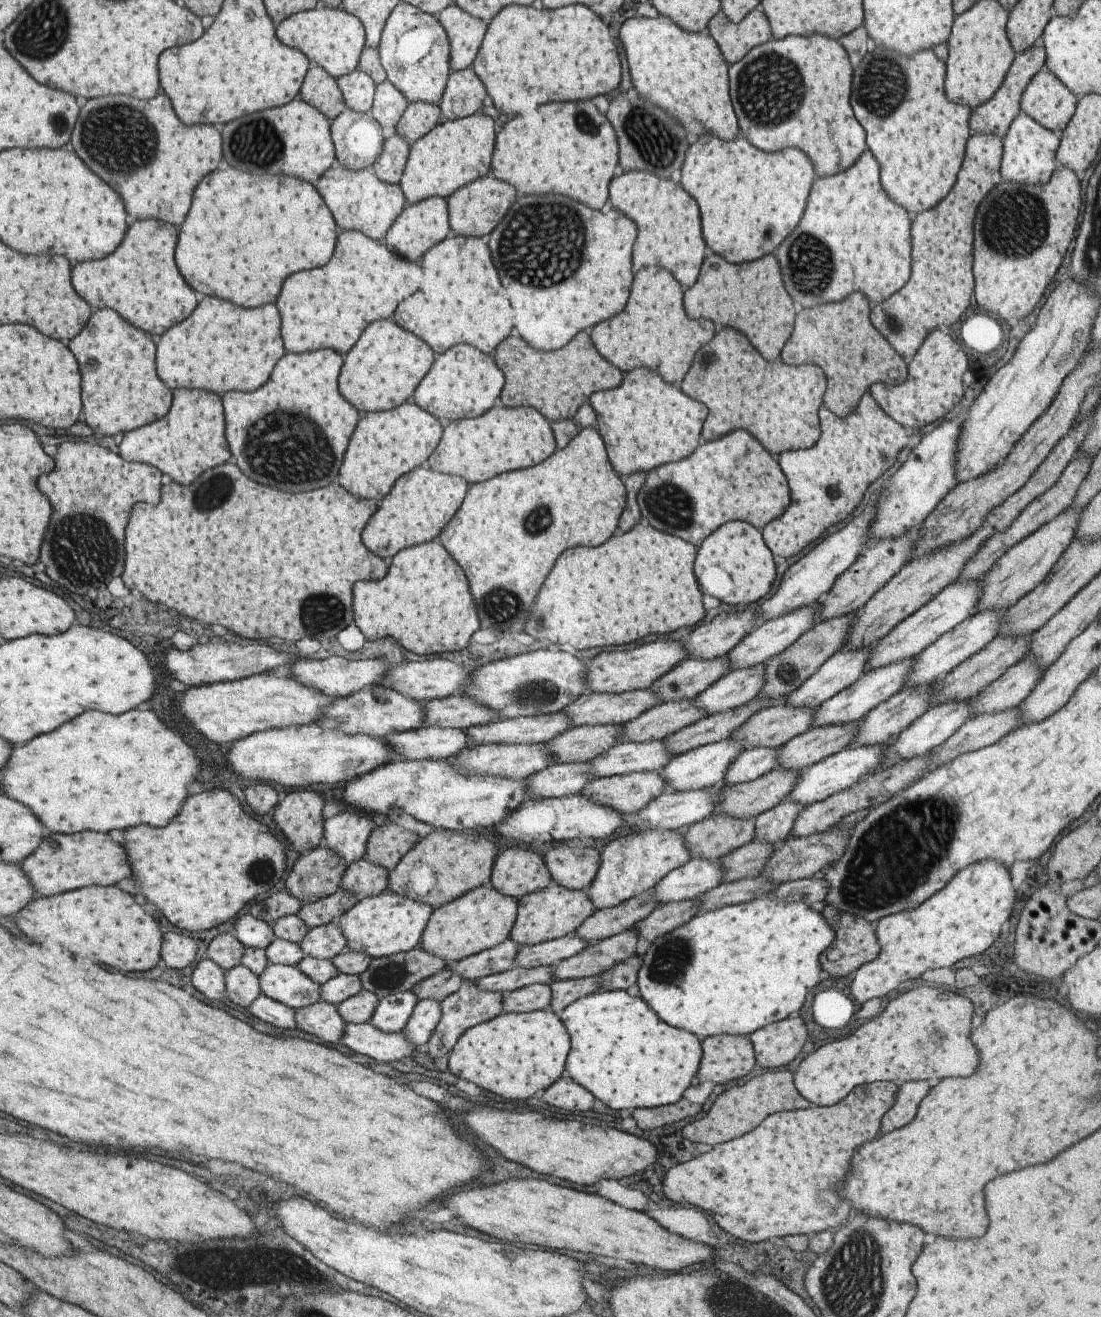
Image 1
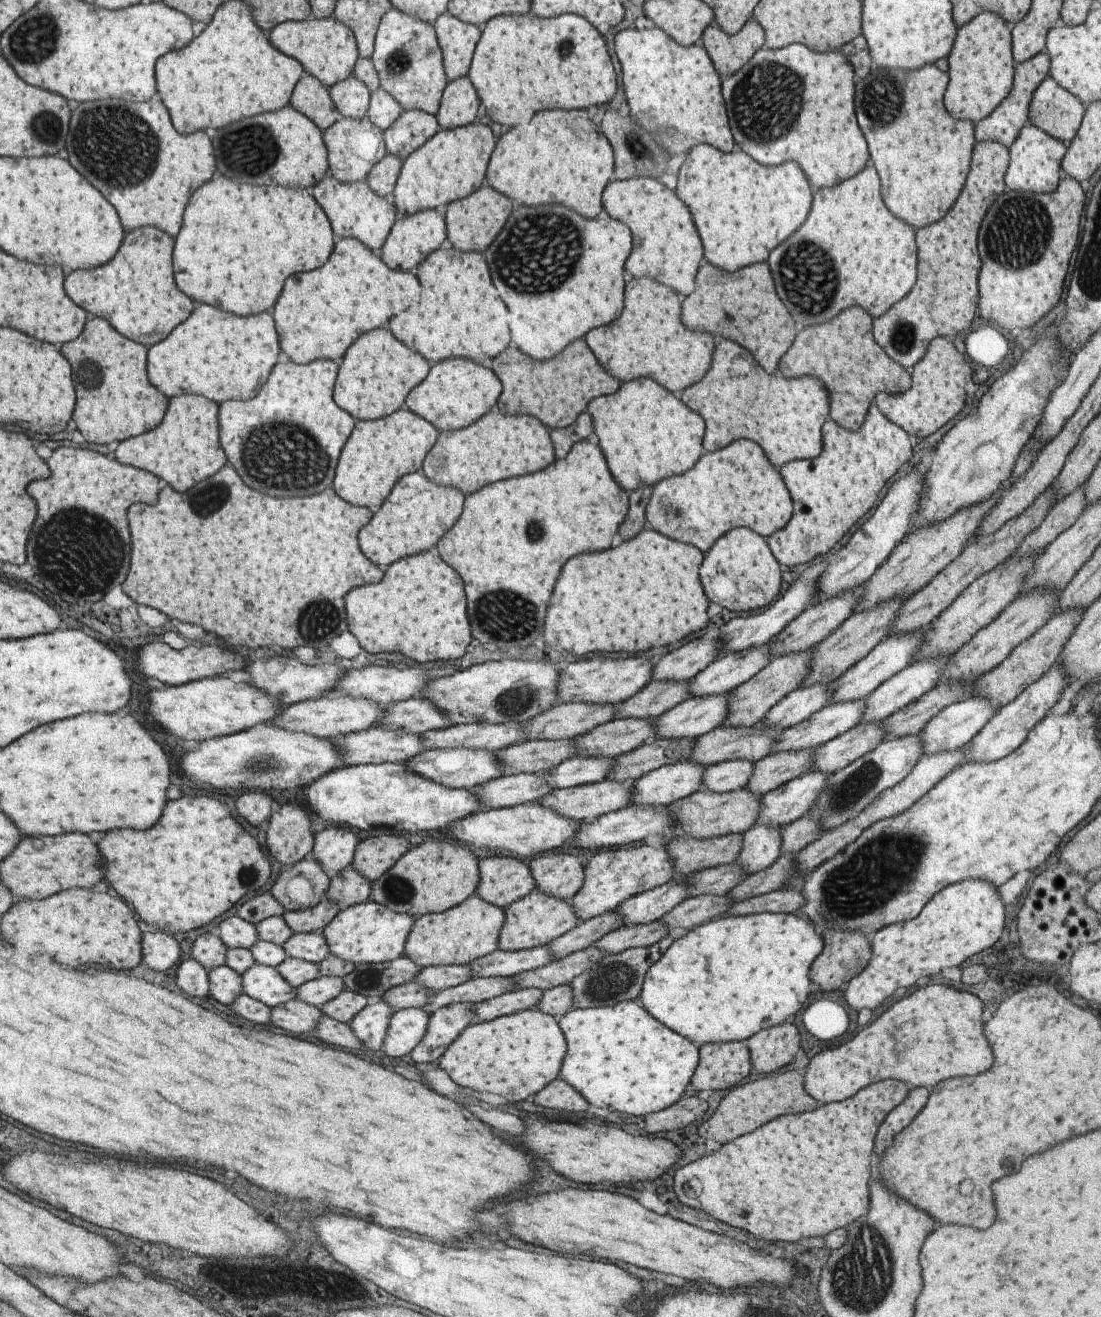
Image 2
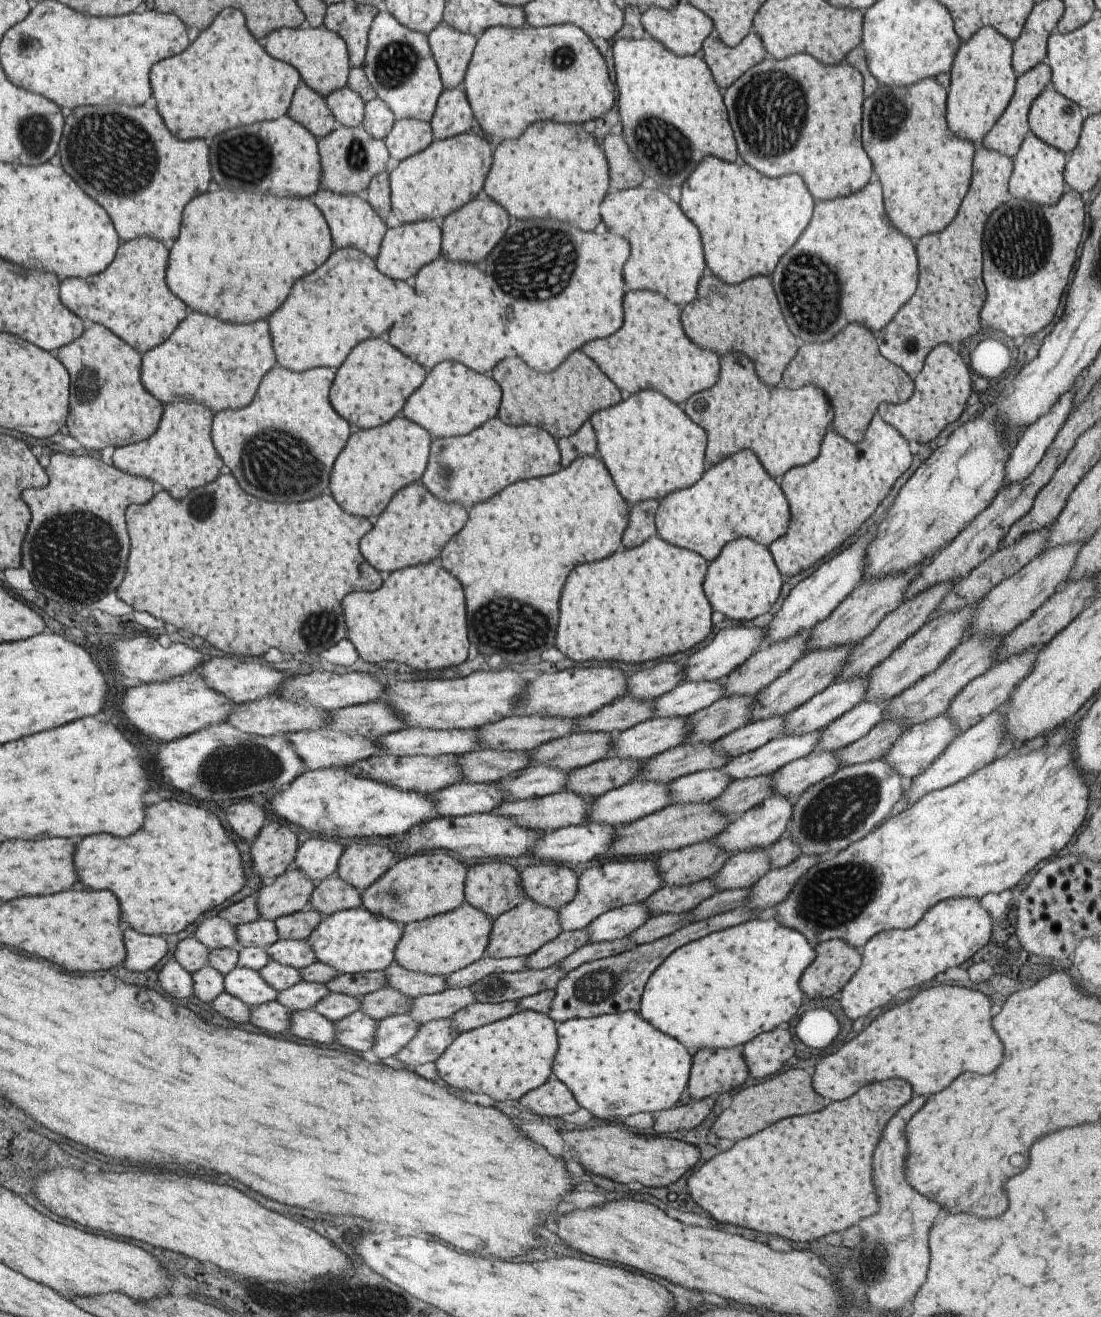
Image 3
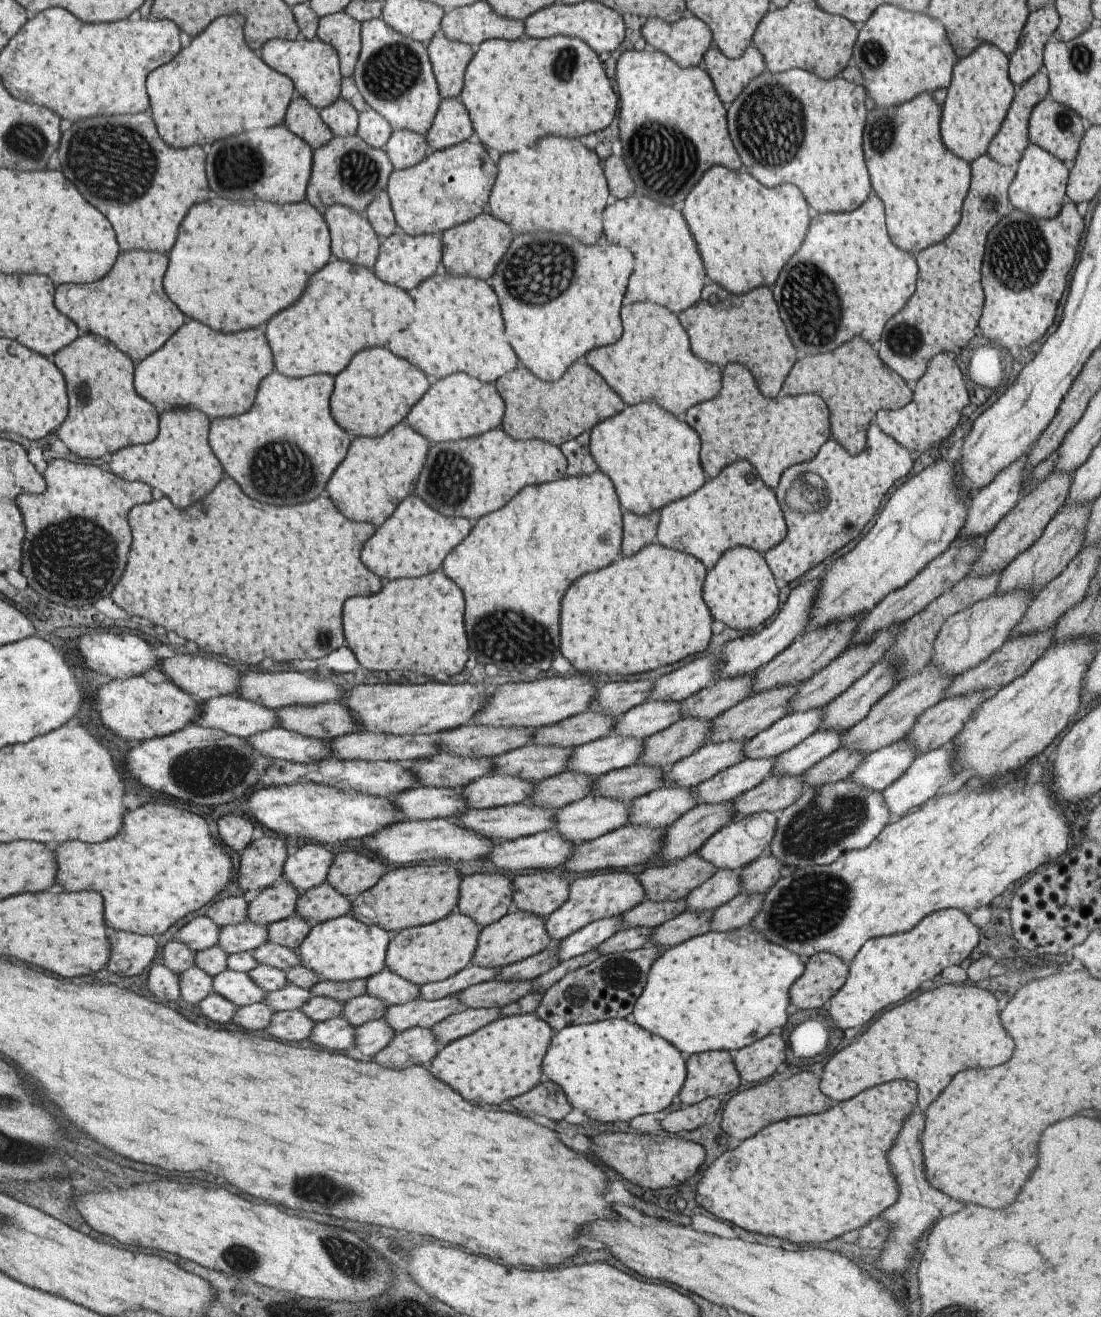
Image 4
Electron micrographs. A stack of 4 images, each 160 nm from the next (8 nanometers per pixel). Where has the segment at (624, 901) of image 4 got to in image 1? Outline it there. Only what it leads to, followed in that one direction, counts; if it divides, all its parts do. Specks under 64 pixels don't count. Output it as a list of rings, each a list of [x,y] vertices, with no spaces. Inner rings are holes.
[[[682,830],[633,831],[631,835],[610,841],[599,852],[599,864],[594,879],[584,890],[595,910],[615,906],[651,890],[652,886],[669,871],[679,868],[690,859],[682,840]]]

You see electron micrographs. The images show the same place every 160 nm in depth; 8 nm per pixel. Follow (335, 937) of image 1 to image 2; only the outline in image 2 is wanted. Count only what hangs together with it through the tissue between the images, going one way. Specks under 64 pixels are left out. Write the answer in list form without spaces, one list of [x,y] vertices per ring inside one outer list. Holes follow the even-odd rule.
[[[320,930],[295,933],[281,946],[287,957],[316,964],[329,956],[329,944]]]

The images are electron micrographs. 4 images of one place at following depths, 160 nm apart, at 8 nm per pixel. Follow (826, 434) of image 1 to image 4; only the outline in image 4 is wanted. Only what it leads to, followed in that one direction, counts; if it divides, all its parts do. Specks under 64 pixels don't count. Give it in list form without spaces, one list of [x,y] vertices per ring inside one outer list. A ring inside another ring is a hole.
[[[871,423],[866,430],[865,446],[859,454],[851,456],[835,439],[829,438],[811,460],[786,468],[773,490],[783,513],[786,535],[781,542],[763,554],[774,579],[780,585],[787,584],[805,574],[814,565],[823,562],[825,558],[829,558],[847,542],[855,540],[863,526],[875,516],[885,492],[895,484],[895,480],[903,478],[911,470],[911,466],[913,462],[909,451],[887,436],[875,423]]]

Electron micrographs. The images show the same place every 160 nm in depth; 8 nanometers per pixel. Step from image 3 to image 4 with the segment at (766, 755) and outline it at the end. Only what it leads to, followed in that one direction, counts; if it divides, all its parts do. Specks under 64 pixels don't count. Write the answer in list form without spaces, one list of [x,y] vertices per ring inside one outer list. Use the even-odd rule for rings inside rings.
[[[775,757],[742,759],[697,784],[693,789],[695,802],[699,805],[734,801],[737,796],[766,780],[771,775],[773,766]]]

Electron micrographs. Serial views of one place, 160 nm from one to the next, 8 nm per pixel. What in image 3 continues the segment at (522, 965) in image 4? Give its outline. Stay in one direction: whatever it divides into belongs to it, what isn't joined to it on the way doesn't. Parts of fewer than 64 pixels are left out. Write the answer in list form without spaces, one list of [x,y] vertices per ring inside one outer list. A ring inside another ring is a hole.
[[[586,928],[571,932],[561,931],[555,938],[525,957],[525,969],[538,971],[547,967],[555,967],[560,960],[587,944],[587,939]]]

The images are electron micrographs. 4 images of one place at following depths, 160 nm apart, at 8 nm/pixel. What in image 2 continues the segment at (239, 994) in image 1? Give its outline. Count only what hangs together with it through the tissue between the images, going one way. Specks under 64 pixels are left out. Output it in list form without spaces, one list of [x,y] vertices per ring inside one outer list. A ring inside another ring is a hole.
[[[224,964],[212,968],[208,974],[210,984],[208,994],[221,1004],[231,1005],[242,992],[240,974]]]

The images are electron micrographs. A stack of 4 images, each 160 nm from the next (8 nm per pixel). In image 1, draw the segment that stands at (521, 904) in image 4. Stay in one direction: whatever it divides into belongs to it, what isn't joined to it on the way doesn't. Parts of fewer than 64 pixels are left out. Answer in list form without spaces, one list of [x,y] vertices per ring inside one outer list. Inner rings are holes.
[[[559,844],[551,848],[542,861],[551,878],[559,886],[572,891],[586,890],[594,879],[600,852],[592,847],[569,847]]]

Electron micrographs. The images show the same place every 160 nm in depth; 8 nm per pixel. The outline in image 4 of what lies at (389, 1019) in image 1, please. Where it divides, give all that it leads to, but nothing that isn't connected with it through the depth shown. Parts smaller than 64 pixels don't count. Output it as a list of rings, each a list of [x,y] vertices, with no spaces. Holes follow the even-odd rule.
[[[336,1017],[315,1022],[309,1042],[337,1053],[355,1046],[355,1026],[345,1022],[345,1018]]]

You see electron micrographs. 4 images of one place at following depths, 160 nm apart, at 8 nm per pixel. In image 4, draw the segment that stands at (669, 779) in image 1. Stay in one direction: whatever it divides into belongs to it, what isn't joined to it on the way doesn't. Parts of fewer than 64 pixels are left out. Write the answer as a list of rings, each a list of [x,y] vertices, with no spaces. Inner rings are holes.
[[[587,795],[577,802],[555,809],[553,813],[555,826],[553,829],[557,830],[557,834],[561,834],[563,838],[571,840],[574,844],[594,840],[628,824],[627,804],[629,804],[627,800],[621,802],[621,800],[615,800],[615,798]]]

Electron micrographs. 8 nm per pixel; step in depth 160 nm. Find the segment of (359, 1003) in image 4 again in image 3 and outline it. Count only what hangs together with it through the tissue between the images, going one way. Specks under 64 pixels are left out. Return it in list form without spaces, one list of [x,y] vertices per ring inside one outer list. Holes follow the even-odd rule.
[[[383,986],[373,993],[357,998],[360,1002],[359,1011],[375,1021],[391,1016],[407,1013],[410,1000],[404,994]]]

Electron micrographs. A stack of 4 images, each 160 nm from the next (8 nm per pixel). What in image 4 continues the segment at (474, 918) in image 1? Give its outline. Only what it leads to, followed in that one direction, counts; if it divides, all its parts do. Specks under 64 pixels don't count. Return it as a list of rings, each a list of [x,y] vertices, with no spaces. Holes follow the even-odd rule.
[[[460,913],[449,914],[430,924],[399,930],[392,935],[386,950],[385,967],[417,986],[446,980],[470,965],[480,930],[473,918]]]

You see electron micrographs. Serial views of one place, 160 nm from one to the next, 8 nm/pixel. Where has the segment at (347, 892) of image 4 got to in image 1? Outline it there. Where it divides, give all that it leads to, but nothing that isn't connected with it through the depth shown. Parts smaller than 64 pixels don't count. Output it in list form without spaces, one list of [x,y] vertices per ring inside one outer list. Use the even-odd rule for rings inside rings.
[[[398,822],[388,823],[371,832],[363,858],[389,872],[418,840],[415,832],[403,828]]]

